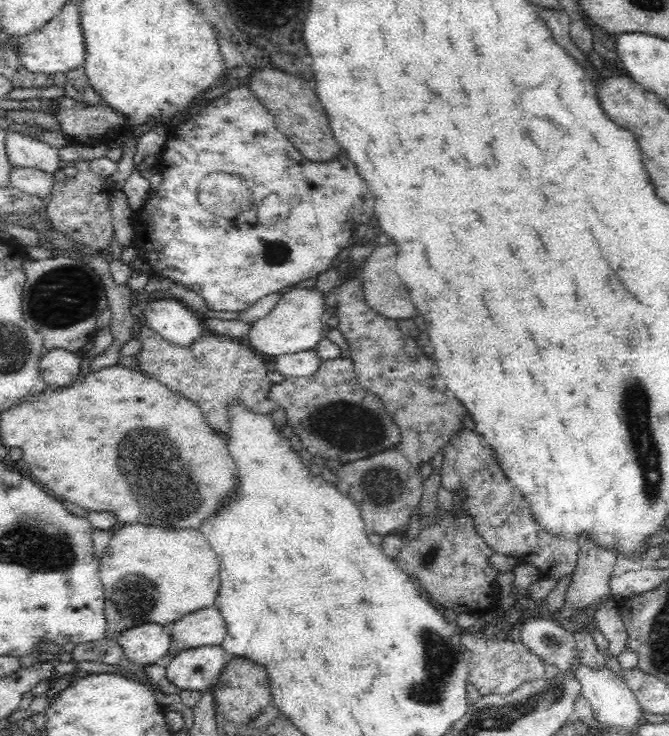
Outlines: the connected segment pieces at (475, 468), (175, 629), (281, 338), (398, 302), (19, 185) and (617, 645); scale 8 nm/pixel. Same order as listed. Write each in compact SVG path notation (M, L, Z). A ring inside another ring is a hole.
M462 428L443 447L444 458L441 470L441 486L449 491L466 487L467 501L464 502L475 530L496 554L516 559L516 564L534 565L542 579L560 581L572 576L579 554L579 536L573 539L552 535L542 528L534 517L531 503L526 496L507 482L506 476L496 463L493 451L479 437L478 432Z
M218 607L200 609L173 622L169 648L183 651L201 646L221 646L226 633L227 624Z
M314 285L313 288L289 288L281 295L270 314L250 324L245 341L250 342L253 350L274 357L314 349L322 338L320 318L324 314L324 295Z
M378 242L370 256L363 263L361 281L363 282L363 291L366 302L370 308L373 308L378 314L396 320L396 318L414 318L414 306L410 302L408 290L397 275L396 268L396 246L390 244L386 246Z
M12 168L10 180L12 187L43 200L56 182L53 173L37 168Z
M604 600L597 605L595 612L597 628L609 642L607 655L616 659L626 649L627 639L626 628L617 611L617 603L618 600Z

